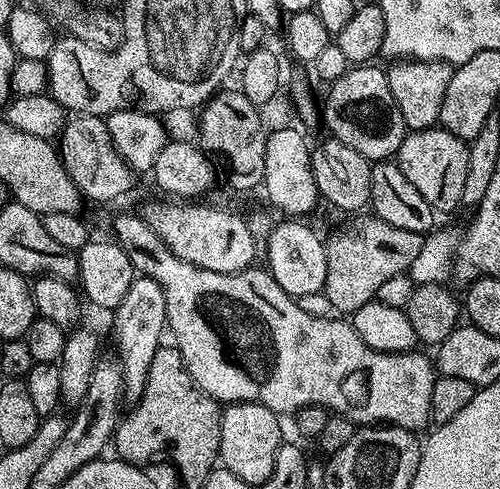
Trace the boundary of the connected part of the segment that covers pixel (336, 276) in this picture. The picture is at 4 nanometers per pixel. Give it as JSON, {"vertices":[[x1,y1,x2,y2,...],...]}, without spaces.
{"vertices":[[365,214,357,217,362,219,347,224,342,231,325,239,327,279,323,299,337,313,352,313,363,305,374,302,382,283,396,275,406,274,411,261,419,257,419,249,423,249,425,244,422,232,395,229,395,225,387,225,387,221]]}

